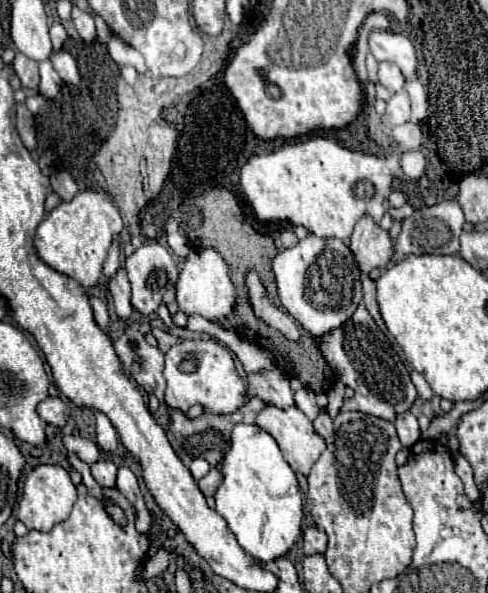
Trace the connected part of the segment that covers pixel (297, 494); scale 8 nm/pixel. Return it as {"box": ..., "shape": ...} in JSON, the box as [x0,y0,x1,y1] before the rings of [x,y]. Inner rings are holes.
{"box":[214,423,304,561],"shape":[[[236,423],[232,429],[232,443],[230,449],[224,453],[222,461],[218,463],[222,473],[222,483],[214,493],[216,511],[226,519],[230,531],[236,535],[238,545],[246,551],[246,555],[258,561],[272,561],[290,551],[290,547],[302,535],[302,519],[304,519],[304,493],[298,489],[298,479],[294,469],[284,459],[278,443],[274,437],[258,425]],[[296,485],[296,491],[290,493],[290,487]]]}

